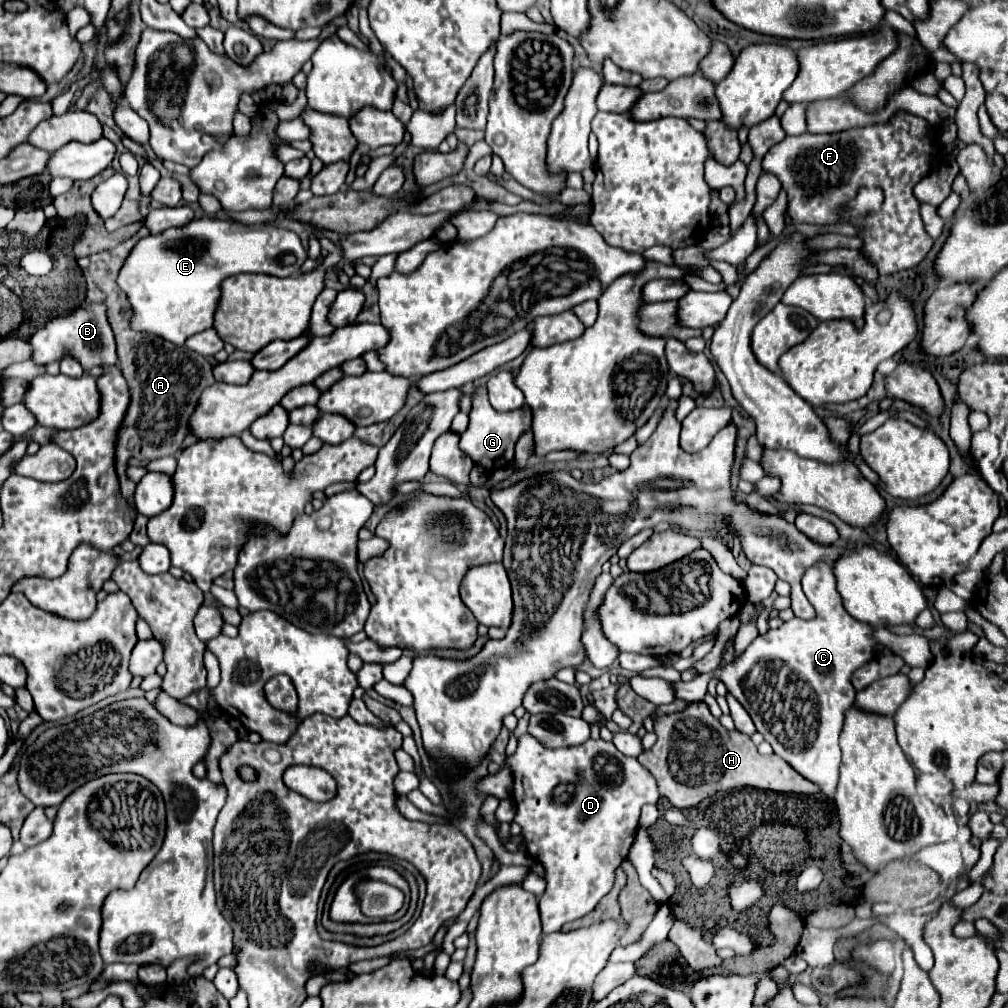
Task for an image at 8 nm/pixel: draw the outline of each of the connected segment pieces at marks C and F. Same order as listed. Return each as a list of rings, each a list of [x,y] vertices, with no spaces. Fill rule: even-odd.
[[[820,562],[814,568],[808,568],[802,578],[802,588],[806,598],[810,598],[810,604],[818,612],[816,618],[814,620],[792,618],[790,622],[784,622],[780,628],[756,636],[754,642],[732,664],[726,664],[722,670],[712,672],[712,678],[722,680],[728,692],[746,708],[746,712],[756,724],[756,730],[774,748],[774,754],[778,754],[794,770],[798,770],[800,776],[818,784],[820,792],[826,798],[834,798],[840,768],[838,736],[842,730],[844,714],[854,704],[854,686],[850,684],[850,676],[862,664],[872,660],[876,644],[872,640],[874,628],[854,620],[842,608],[842,598],[838,596],[836,578],[830,566]]]
[[[898,112],[888,124],[878,124],[878,126],[866,126],[866,128],[854,128],[854,130],[846,130],[846,132],[838,132],[838,134],[810,134],[810,132],[804,132],[804,134],[800,134],[800,136],[786,136],[780,144],[776,144],[776,146],[772,146],[770,150],[768,150],[768,154],[764,156],[764,160],[762,160],[762,170],[764,172],[772,172],[772,174],[776,174],[778,178],[780,178],[780,182],[782,182],[782,186],[784,186],[784,190],[788,192],[788,216],[794,220],[794,222],[812,222],[812,224],[834,224],[834,222],[838,222],[840,218],[838,218],[838,208],[844,204],[844,202],[850,202],[854,196],[856,196],[856,190],[862,186],[862,184],[866,184],[866,186],[880,186],[880,188],[884,188],[884,206],[882,206],[882,210],[880,212],[874,212],[874,214],[868,214],[864,220],[862,218],[858,218],[858,220],[854,220],[854,224],[856,226],[860,226],[860,228],[864,228],[862,230],[862,234],[860,234],[860,238],[864,240],[864,248],[862,248],[862,252],[872,260],[872,262],[876,262],[876,266],[878,266],[878,272],[880,274],[892,274],[892,272],[898,272],[898,270],[908,270],[908,268],[914,268],[926,254],[928,254],[928,250],[932,248],[932,238],[926,234],[926,230],[924,230],[924,224],[922,224],[922,218],[920,218],[920,212],[918,212],[918,208],[920,208],[920,202],[914,198],[914,194],[912,194],[912,188],[916,186],[916,182],[920,182],[930,170],[932,170],[932,164],[938,164],[938,146],[936,144],[932,144],[932,138],[930,138],[930,126],[922,120],[922,118],[916,118],[916,116],[910,116],[910,114],[906,114],[906,112]]]

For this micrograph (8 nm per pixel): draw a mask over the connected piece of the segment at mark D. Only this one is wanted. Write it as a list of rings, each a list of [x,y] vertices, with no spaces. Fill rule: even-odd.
[[[528,732],[522,734],[518,738],[518,748],[512,756],[506,756],[504,760],[504,766],[510,768],[512,772],[512,778],[514,778],[514,792],[512,792],[512,798],[514,798],[514,804],[516,804],[516,818],[514,822],[522,828],[520,836],[524,840],[524,846],[528,850],[528,854],[542,862],[542,866],[546,868],[546,892],[542,894],[540,898],[540,918],[542,918],[542,930],[544,934],[552,934],[552,932],[558,932],[566,922],[572,922],[576,918],[582,918],[586,916],[588,912],[592,912],[596,908],[596,904],[602,900],[602,896],[606,896],[614,884],[614,870],[626,860],[626,854],[628,854],[628,848],[632,846],[634,842],[634,836],[636,836],[636,830],[638,830],[638,816],[640,816],[640,808],[644,804],[656,804],[660,794],[658,794],[658,788],[656,788],[656,780],[654,776],[650,774],[650,770],[646,770],[636,758],[630,758],[630,756],[624,756],[622,752],[616,750],[616,746],[612,742],[606,742],[606,740],[588,740],[586,744],[580,744],[580,746],[574,746],[574,748],[546,748],[544,744],[540,744],[538,740],[534,740],[534,736],[530,736]]]

